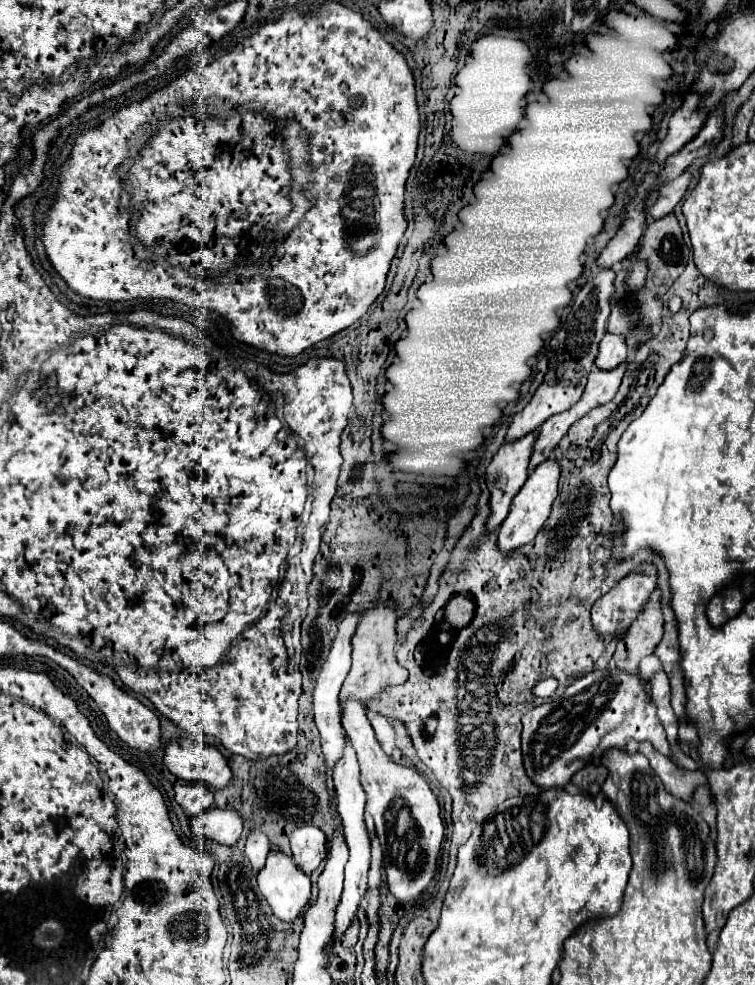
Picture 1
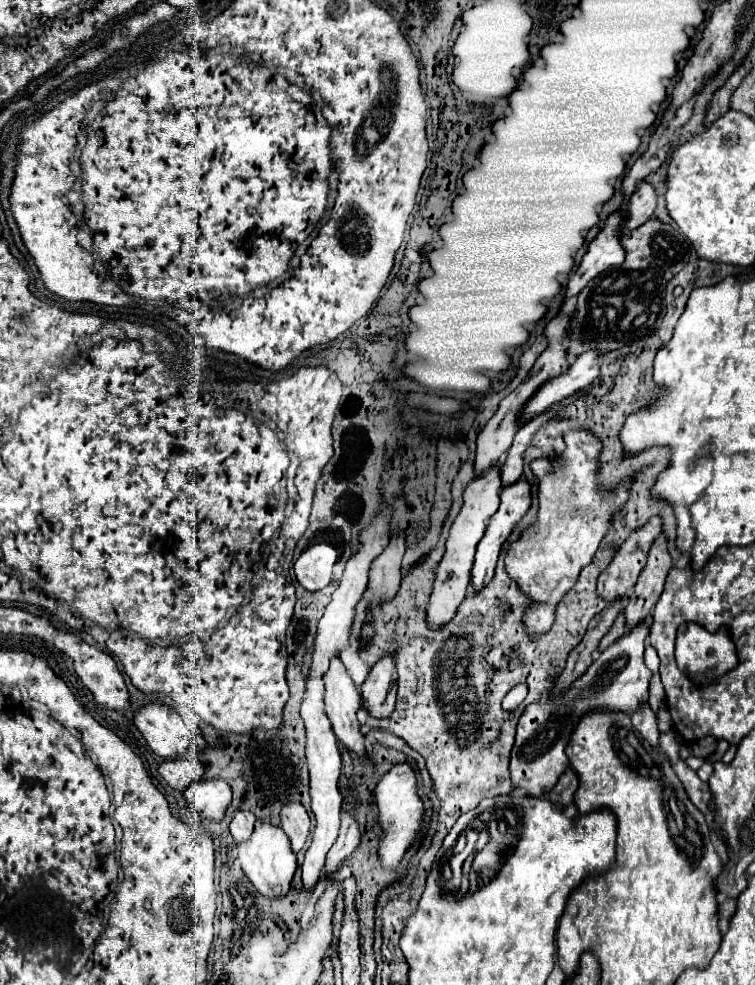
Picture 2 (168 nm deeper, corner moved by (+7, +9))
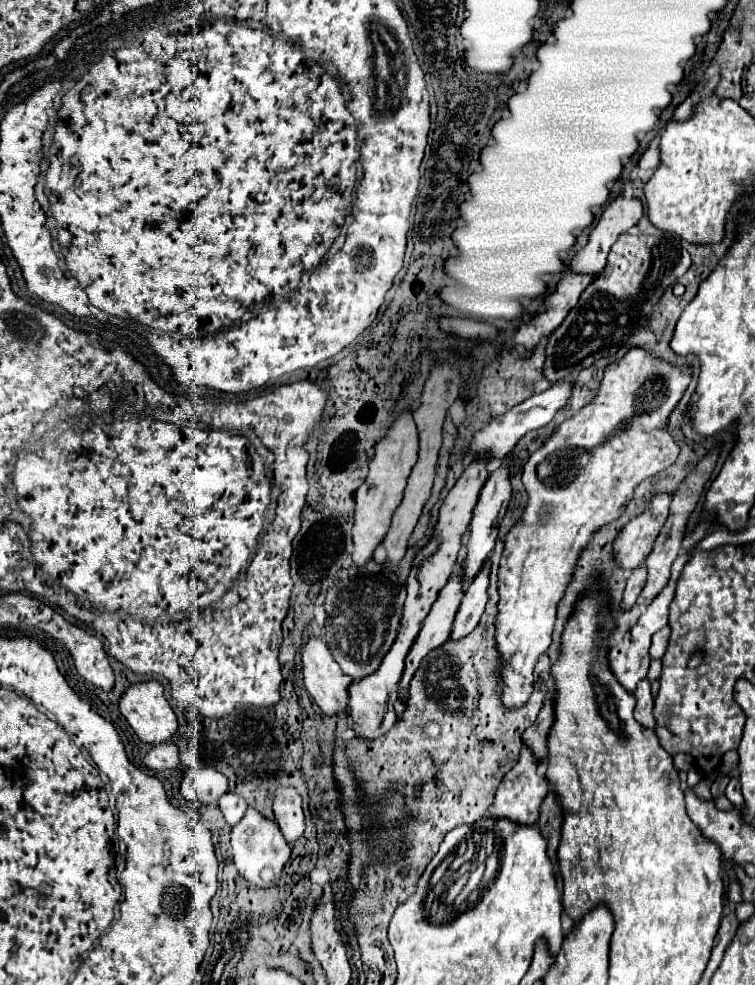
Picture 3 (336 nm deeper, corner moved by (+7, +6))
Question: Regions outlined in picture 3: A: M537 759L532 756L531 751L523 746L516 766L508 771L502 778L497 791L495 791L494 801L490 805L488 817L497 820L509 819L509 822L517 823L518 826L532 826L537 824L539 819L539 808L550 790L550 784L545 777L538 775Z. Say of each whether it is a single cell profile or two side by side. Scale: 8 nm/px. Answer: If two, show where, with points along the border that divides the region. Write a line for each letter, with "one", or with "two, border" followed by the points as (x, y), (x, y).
A: one

